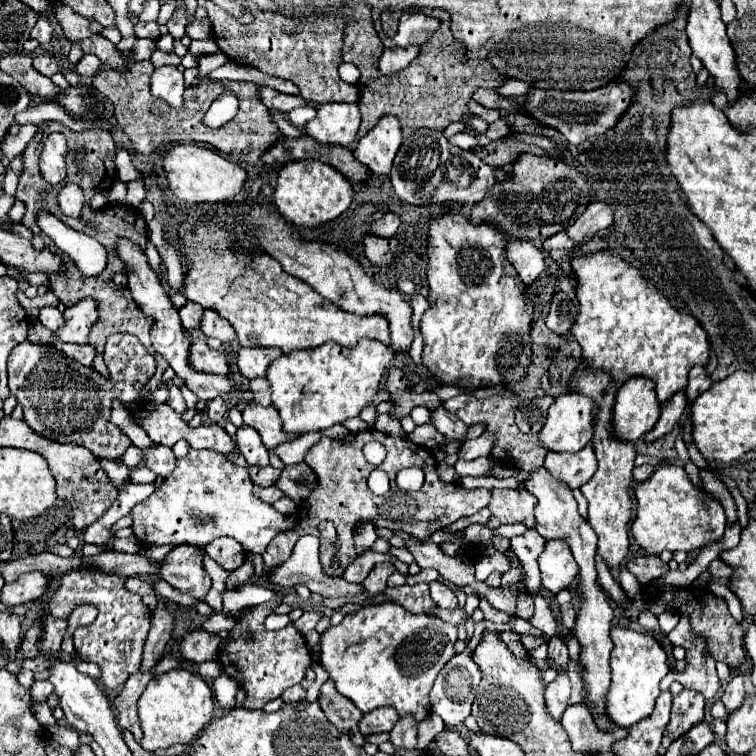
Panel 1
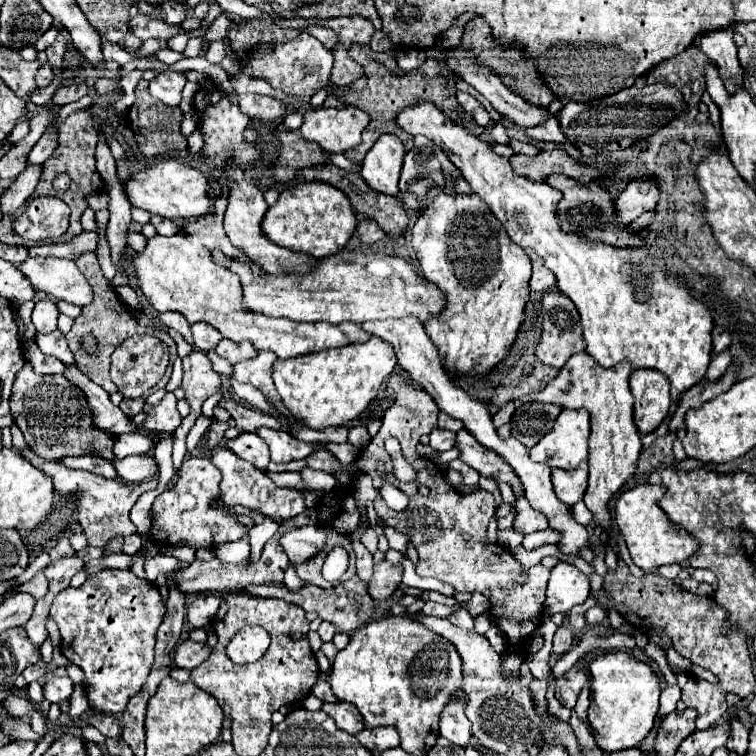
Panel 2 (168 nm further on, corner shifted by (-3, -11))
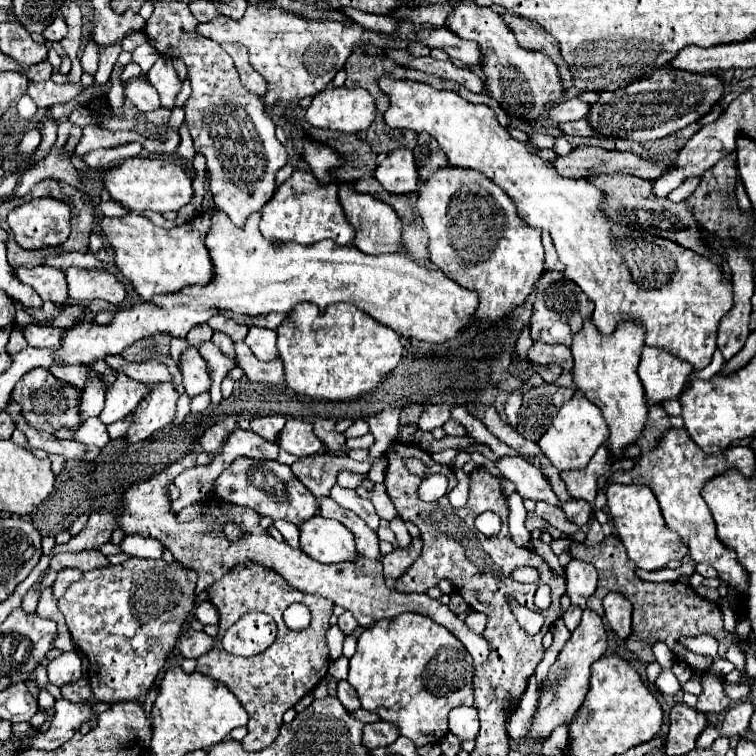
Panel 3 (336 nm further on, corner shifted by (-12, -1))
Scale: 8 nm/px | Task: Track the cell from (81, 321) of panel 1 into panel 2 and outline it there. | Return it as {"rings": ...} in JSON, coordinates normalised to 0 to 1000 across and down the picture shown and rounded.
{"rings":[[[78,435],[70,438],[70,440],[62,440],[62,443],[49,443],[46,451],[49,451],[52,462],[60,470],[70,470],[70,472],[81,475],[86,483],[97,483],[99,480],[97,478],[97,467],[94,467],[94,462],[89,456],[89,448],[86,448],[86,443]]]}

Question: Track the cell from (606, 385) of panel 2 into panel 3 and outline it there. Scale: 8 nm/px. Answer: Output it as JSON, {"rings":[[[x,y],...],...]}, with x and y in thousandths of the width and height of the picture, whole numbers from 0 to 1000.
{"rings":[[[783,422],[772,425],[772,433],[767,435],[767,440],[762,440],[754,456],[759,472],[759,491],[757,491],[759,507],[767,517],[772,517],[778,530],[794,538],[807,565],[804,591],[812,599],[812,604],[820,604],[825,591],[844,581],[857,552],[852,512],[841,493],[849,459],[852,459],[852,435],[847,435],[847,430],[841,430],[839,425],[820,425],[820,430],[815,430],[815,440],[799,446],[783,430]]]}

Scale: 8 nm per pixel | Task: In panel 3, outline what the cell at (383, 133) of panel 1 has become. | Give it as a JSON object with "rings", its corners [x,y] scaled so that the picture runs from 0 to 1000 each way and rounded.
{"rings":[[[540,197],[519,200],[495,226],[497,239],[513,253],[524,258],[550,255],[553,253],[553,224],[548,216],[548,205]]]}

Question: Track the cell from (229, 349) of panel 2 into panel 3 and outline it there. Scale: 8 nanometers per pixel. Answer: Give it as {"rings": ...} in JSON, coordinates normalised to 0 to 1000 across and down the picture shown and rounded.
{"rings":[[[331,433],[323,454],[333,462],[333,467],[344,478],[360,478],[368,475],[368,462],[365,462],[365,438],[360,435],[347,435],[347,433]]]}

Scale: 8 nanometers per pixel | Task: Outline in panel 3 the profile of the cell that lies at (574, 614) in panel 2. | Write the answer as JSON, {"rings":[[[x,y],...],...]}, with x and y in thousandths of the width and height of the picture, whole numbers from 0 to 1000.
{"rings":[[[791,776],[788,779],[788,784],[778,792],[778,803],[783,806],[783,808],[788,808],[791,813],[796,813],[796,792],[804,787],[807,782],[804,779],[796,779],[796,776]]]}

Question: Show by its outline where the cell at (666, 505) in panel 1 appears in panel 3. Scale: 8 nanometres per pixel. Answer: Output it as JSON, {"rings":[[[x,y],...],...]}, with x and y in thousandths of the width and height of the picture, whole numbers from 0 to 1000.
{"rings":[[[804,642],[802,647],[804,655],[804,681],[810,684],[810,694],[823,713],[831,737],[841,745],[841,750],[854,753],[854,755],[870,755],[884,747],[889,739],[902,739],[910,731],[910,724],[905,716],[899,716],[899,708],[886,702],[870,663],[857,642]]]}

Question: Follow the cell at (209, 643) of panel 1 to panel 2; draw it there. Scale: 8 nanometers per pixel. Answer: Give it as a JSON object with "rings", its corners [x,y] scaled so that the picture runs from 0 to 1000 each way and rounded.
{"rings":[[[245,845],[231,858],[231,880],[242,885],[258,885],[279,866],[279,856],[274,851],[258,851],[253,845]]]}

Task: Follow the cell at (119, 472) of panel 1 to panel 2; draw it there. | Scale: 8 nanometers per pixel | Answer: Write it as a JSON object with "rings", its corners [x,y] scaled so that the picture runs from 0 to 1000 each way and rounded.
{"rings":[[[123,602],[86,604],[86,607],[81,607],[81,612],[86,612],[89,618],[97,618],[97,620],[112,620],[118,626],[126,626],[126,628],[134,628],[142,634],[157,634],[157,626],[152,623],[149,612],[136,604],[123,604]]]}

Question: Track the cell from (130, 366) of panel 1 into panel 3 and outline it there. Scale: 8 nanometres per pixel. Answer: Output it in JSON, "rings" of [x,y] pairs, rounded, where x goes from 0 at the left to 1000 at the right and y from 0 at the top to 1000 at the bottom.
{"rings":[[[58,488],[37,491],[21,507],[21,512],[16,517],[16,528],[29,538],[29,549],[45,567],[69,573],[69,567],[79,567],[79,565],[98,567],[101,562],[106,562],[106,546],[103,546],[106,528],[103,528],[101,515],[95,515],[93,509],[69,499],[66,491],[58,491]]]}

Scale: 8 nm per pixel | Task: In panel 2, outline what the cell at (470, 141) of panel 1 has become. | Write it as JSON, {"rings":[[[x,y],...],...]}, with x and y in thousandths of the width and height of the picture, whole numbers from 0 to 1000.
{"rings":[[[552,136],[549,142],[538,142],[525,152],[525,163],[544,179],[562,179],[575,192],[581,192],[591,208],[610,224],[612,234],[620,239],[623,250],[649,274],[652,284],[663,292],[676,319],[687,327],[705,329],[713,340],[718,340],[721,353],[729,356],[737,366],[737,377],[742,388],[747,388],[763,406],[771,430],[771,448],[776,454],[776,467],[795,483],[808,485],[821,478],[832,478],[837,488],[866,488],[874,491],[888,504],[888,528],[896,530],[901,520],[911,512],[922,509],[940,478],[940,435],[943,425],[938,409],[917,396],[909,382],[901,382],[893,366],[885,366],[874,358],[872,343],[851,329],[816,329],[800,321],[790,321],[774,313],[753,311],[739,303],[734,290],[734,276],[742,263],[742,255],[724,242],[708,242],[697,234],[689,234],[676,226],[673,210],[660,208],[647,197],[647,192],[628,179],[607,171],[594,155],[589,155],[573,136]]]}

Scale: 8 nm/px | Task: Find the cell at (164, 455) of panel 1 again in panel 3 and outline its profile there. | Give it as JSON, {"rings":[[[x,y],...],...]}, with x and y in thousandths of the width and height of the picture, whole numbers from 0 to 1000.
{"rings":[[[130,552],[116,554],[95,578],[98,578],[101,583],[111,586],[111,589],[140,591],[140,589],[146,586],[146,578],[143,578],[143,573],[140,573],[140,562],[138,562]]]}

